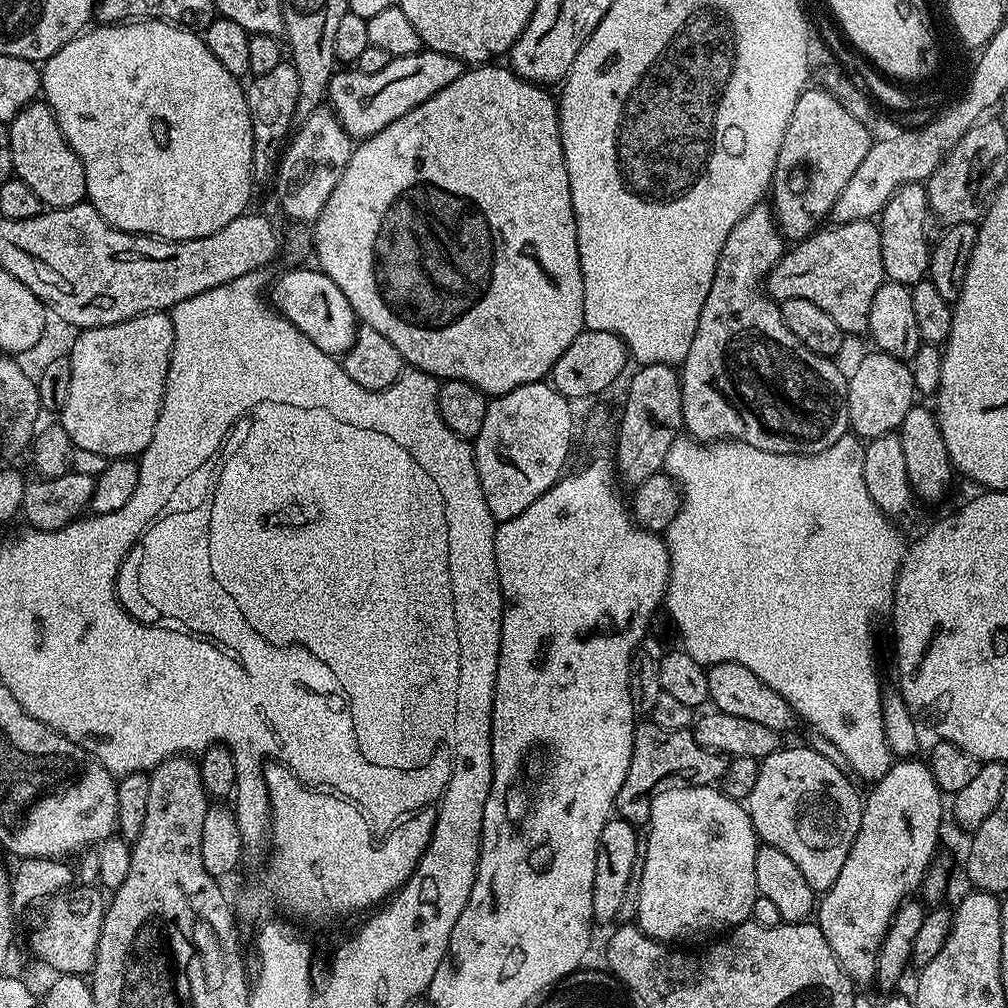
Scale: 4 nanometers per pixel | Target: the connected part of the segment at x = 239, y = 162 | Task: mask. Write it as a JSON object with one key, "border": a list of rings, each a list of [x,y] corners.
{"border":[[[140,18],[135,22],[121,22],[93,27],[91,30],[81,32],[79,36],[75,36],[70,42],[66,42],[66,46],[62,46],[62,50],[58,50],[58,54],[54,54],[50,59],[43,61],[40,68],[40,90],[43,103],[47,104],[54,114],[54,118],[66,138],[66,142],[74,150],[74,154],[78,154],[78,158],[82,162],[84,173],[86,174],[87,203],[93,204],[98,210],[98,214],[102,214],[102,218],[110,226],[114,226],[123,232],[138,232],[141,236],[155,236],[162,240],[197,240],[198,238],[206,238],[206,234],[214,234],[214,230],[222,230],[222,226],[227,226],[229,222],[234,222],[234,218],[243,216],[249,211],[248,203],[252,200],[252,187],[254,187],[252,155],[254,154],[254,142],[256,139],[254,138],[254,130],[250,126],[250,110],[248,109],[246,88],[237,76],[230,74],[230,70],[226,70],[226,66],[222,66],[222,62],[218,62],[218,58],[214,58],[214,54],[210,54],[208,44],[204,41],[203,35],[197,34],[195,31],[179,24],[170,24],[167,20],[150,20],[147,18]]]}

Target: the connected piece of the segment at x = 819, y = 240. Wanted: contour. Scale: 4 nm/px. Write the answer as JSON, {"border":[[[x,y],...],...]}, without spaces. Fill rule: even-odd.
{"border":[[[875,219],[832,224],[799,241],[766,273],[766,292],[773,300],[806,298],[826,310],[845,334],[864,336],[870,322],[870,306],[878,286],[885,282],[882,266],[882,238]]]}

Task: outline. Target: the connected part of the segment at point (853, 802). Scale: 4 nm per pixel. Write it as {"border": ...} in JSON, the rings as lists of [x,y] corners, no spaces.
{"border":[[[781,746],[759,761],[758,782],[746,801],[757,841],[782,850],[817,894],[838,882],[860,825],[862,796],[837,764],[812,748]]]}

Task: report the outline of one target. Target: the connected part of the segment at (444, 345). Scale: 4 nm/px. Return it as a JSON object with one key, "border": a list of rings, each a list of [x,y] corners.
{"border":[[[488,62],[483,66],[469,67],[458,78],[454,78],[454,82],[450,82],[450,86],[446,86],[442,90],[438,90],[438,94],[426,98],[426,102],[422,102],[422,106],[414,106],[414,110],[410,110],[410,114],[402,114],[402,118],[398,118],[398,122],[390,122],[390,126],[386,126],[386,130],[378,130],[378,134],[367,136],[364,140],[359,141],[353,147],[350,162],[346,162],[346,170],[342,170],[342,178],[338,178],[338,186],[334,186],[334,194],[330,194],[326,206],[322,206],[322,214],[318,214],[318,218],[314,221],[314,228],[316,228],[314,252],[316,248],[317,260],[315,263],[318,265],[319,271],[325,272],[330,278],[330,282],[334,282],[334,286],[338,286],[338,290],[342,290],[342,294],[346,294],[346,302],[350,302],[350,306],[356,311],[357,321],[363,327],[373,328],[378,330],[378,334],[384,335],[394,345],[394,350],[398,350],[398,354],[402,354],[405,365],[411,366],[415,371],[427,372],[428,375],[437,377],[441,381],[461,380],[467,384],[473,384],[479,392],[483,392],[489,397],[501,396],[523,384],[535,384],[543,381],[551,373],[554,362],[558,362],[558,358],[562,358],[562,350],[566,350],[566,346],[570,346],[570,342],[574,342],[574,338],[578,338],[578,334],[585,331],[582,266],[578,256],[574,206],[570,198],[570,174],[566,174],[566,158],[562,154],[560,109],[557,97],[553,93],[551,96],[548,93],[551,91],[547,87],[532,84],[530,81],[522,79],[521,76],[517,76],[511,67],[495,68],[496,66],[495,63]]]}

